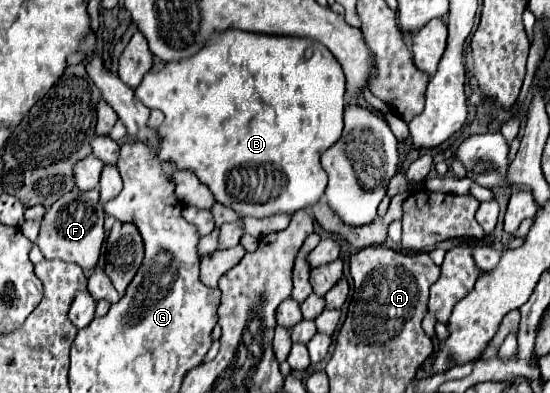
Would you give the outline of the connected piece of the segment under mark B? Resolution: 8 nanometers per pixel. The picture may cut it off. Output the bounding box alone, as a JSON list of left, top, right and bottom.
[136,30,346,218]

